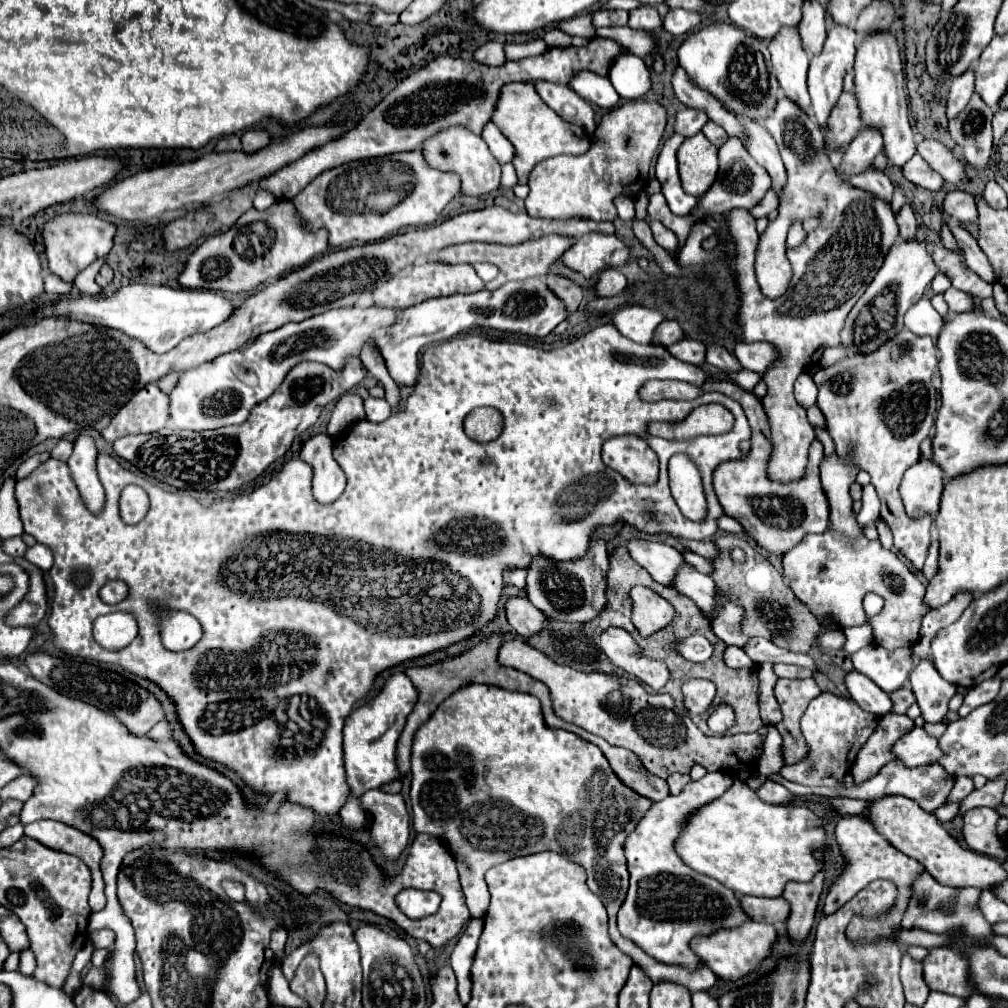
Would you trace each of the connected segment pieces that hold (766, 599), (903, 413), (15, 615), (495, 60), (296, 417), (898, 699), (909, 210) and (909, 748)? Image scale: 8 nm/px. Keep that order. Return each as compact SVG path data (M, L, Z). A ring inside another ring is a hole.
M726 534L726 536L718 536L716 544L720 546L720 550L724 554L720 554L720 558L714 560L714 582L716 582L716 589L718 590L718 606L714 612L720 610L720 606L726 600L734 600L738 605L746 608L746 624L742 626L742 630L746 632L746 636L762 636L766 640L772 640L774 644L784 644L784 648L792 650L792 652L808 652L816 640L818 634L822 632L820 622L816 620L816 616L808 610L808 606L804 602L800 602L792 588L788 584L784 584L784 578L780 576L780 572L768 562L766 556L762 556L748 540L736 536L736 534ZM732 548L740 548L746 554L746 560L742 564L732 562L730 552ZM756 564L756 588L752 588L748 584L748 574Z
M904 328L898 336L886 340L878 350L870 354L852 354L854 356L852 360L850 356L846 356L838 364L828 366L826 370L822 368L814 376L814 382L818 386L816 404L822 410L822 414L826 414L826 420L824 420L826 430L836 444L836 452L844 456L852 446L854 462L872 476L872 486L877 494L880 494L880 518L890 526L894 534L894 548L902 552L916 570L922 570L926 560L926 552L930 546L932 518L930 516L910 518L904 510L899 486L904 470L920 460L920 442L930 434L930 428L934 424L936 388L932 386L932 376L938 366L936 354L938 352L930 336L916 336L914 332Z
M16 558L16 562L30 572L30 600L24 600L14 610L10 610L10 614L6 616L6 624L36 628L44 620L48 608L44 572L38 566L30 564L26 558Z
M488 42L488 44L480 46L474 52L474 60L482 62L486 66L502 66L506 62L504 50L502 50L502 42Z
M358 358L348 360L346 370L334 372L324 364L298 364L280 384L280 388L262 404L254 406L248 420L238 426L224 426L216 430L158 430L152 434L122 436L114 442L116 456L132 462L144 474L168 482L174 488L210 488L236 490L242 484L260 476L274 460L284 456L292 440L308 430L320 416L320 410L338 400L352 386L366 378L366 368Z
M900 688L898 692L892 692L890 696L894 696L894 712L898 714L906 714L906 710L916 702L910 688Z
M906 202L900 212L896 214L898 226L900 226L900 238L904 236L916 236L916 216L914 216L914 208L910 202Z
M914 728L906 736L894 744L894 754L906 762L906 766L922 766L932 764L942 758L942 748L938 746L938 738L928 734L924 728Z

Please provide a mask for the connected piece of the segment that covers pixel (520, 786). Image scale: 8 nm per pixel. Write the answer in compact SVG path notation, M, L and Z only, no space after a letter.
M468 684L452 698L444 700L432 718L422 724L414 736L410 798L414 810L414 830L438 838L448 848L458 866L466 904L472 914L480 914L472 916L450 957L450 965L458 978L458 995L464 1005L470 1000L472 992L470 968L478 950L478 938L482 934L480 918L486 914L490 900L484 882L486 870L506 860L544 850L558 852L560 856L566 856L586 870L588 888L602 900L608 910L608 934L612 942L626 956L630 956L632 962L642 968L642 972L658 972L658 968L666 966L654 962L634 942L622 938L616 928L616 912L622 906L628 890L624 840L638 826L654 802L622 784L598 746L568 730L546 726L540 700L536 700L532 694Z

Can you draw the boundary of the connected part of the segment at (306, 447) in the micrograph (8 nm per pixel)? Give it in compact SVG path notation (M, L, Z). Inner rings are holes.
M316 434L302 444L300 458L314 468L314 496L320 502L334 502L346 486L346 476L334 464L332 458L332 438L326 434Z

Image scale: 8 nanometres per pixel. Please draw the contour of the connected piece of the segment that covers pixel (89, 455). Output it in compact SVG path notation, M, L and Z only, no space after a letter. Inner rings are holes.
M78 436L74 440L74 452L68 460L74 482L78 484L78 490L92 512L98 512L104 500L104 490L96 471L97 456L94 440L90 436Z

